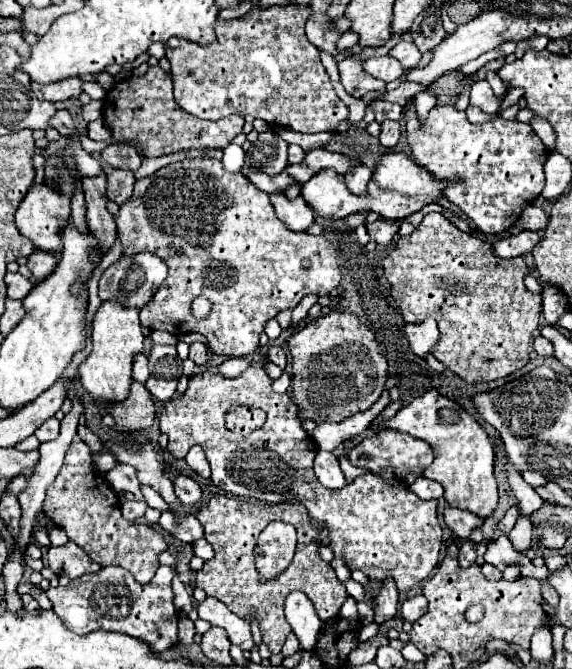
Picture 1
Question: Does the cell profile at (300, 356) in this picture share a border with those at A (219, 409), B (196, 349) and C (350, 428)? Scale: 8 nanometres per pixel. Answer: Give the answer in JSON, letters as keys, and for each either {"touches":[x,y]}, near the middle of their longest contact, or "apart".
{"A":{"touches":[297,408]},"B":"apart","C":{"touches":[359,411]}}

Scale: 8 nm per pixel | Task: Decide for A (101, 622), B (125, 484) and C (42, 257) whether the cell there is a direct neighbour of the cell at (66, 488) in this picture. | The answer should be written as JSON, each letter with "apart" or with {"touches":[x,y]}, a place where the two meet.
{"A":{"touches":[132,574]},"B":{"touches":[110,484]},"C":"apart"}

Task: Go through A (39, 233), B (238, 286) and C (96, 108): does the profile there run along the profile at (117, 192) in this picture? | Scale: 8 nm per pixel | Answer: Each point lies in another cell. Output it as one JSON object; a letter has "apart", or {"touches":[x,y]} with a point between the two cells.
{"A":"apart","B":{"touches":[131,195]},"C":"apart"}

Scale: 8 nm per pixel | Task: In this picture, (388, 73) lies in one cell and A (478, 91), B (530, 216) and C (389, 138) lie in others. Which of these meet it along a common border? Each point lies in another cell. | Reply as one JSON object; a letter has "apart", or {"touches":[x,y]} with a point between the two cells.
{"A":"apart","B":"apart","C":"apart"}

